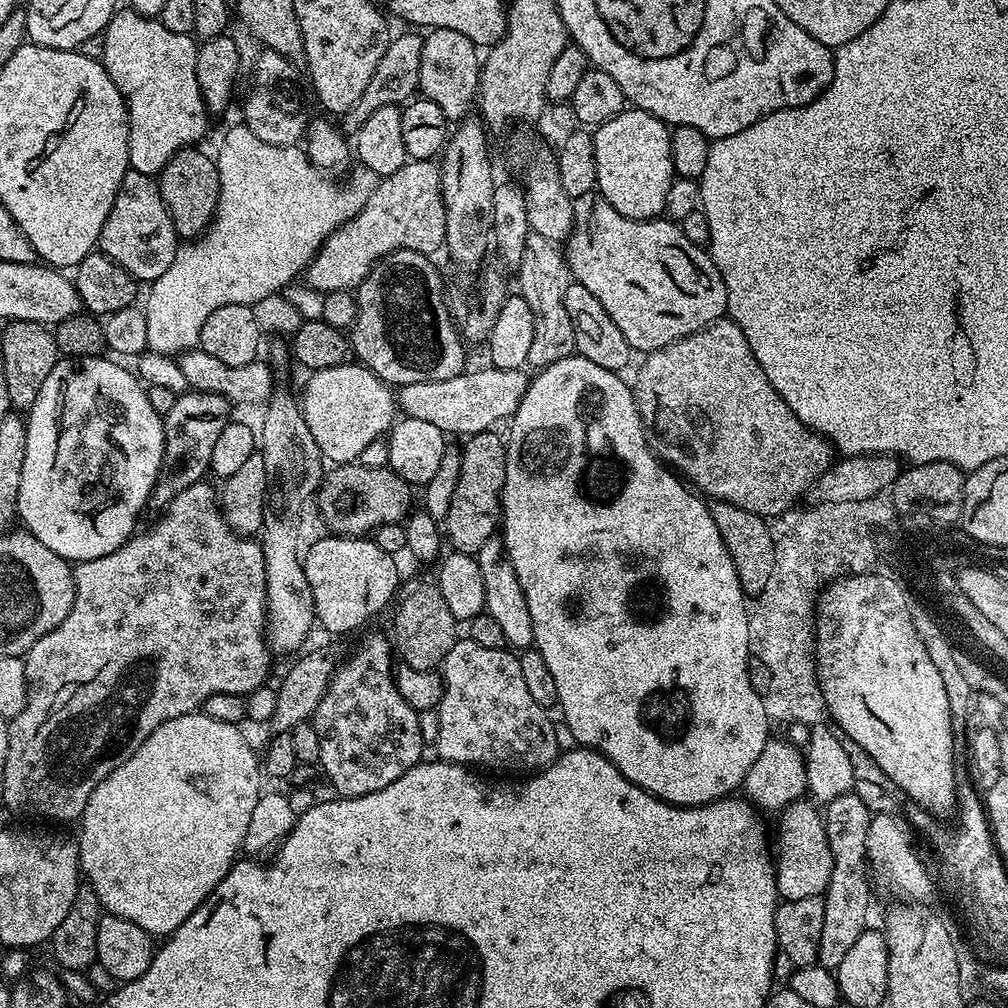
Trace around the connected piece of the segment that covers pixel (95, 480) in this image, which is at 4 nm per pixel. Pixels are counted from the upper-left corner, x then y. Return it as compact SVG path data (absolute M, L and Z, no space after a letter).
M104 356L61 358L56 361L54 370L50 370L46 382L42 382L42 390L38 390L38 398L34 406L26 413L26 423L28 425L26 462L22 462L22 482L18 485L18 506L16 507L19 523L31 532L34 538L38 538L42 546L50 546L54 554L58 554L69 562L102 558L132 539L137 531L136 519L139 518L140 511L144 507L146 509L149 507L156 479L164 466L164 421L151 406L150 398L140 377L134 373L127 373L119 366L114 366L113 362L108 362Z

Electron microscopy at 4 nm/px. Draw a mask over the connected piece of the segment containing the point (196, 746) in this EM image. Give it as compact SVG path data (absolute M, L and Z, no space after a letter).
M189 714L179 716L170 722L162 722L118 770L114 770L98 786L94 786L94 794L90 794L90 802L86 802L86 810L78 821L80 827L80 836L78 843L80 845L80 870L86 877L87 883L98 894L101 909L105 913L126 918L126 922L134 922L134 926L142 926L149 936L153 938L164 938L178 930L194 910L222 882L222 878L236 863L241 855L244 839L246 838L246 826L250 826L250 814L254 814L254 806L258 806L258 798L262 794L260 788L260 776L262 777L262 764L258 759L258 752L248 745L246 737L240 733L241 729L234 724L218 722L214 718L203 714Z

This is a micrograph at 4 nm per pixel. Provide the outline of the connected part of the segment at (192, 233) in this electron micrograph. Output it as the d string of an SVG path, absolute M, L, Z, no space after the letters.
M189 146L178 150L170 162L158 174L158 183L162 202L174 222L177 237L195 238L204 235L209 224L216 216L218 206L218 170L216 161L211 155L207 156L196 146Z

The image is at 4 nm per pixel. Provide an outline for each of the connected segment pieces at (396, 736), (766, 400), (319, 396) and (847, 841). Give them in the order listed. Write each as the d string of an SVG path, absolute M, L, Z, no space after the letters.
M368 636L356 648L356 653L333 671L326 694L315 712L311 713L310 723L317 732L320 749L319 767L324 767L328 780L337 788L341 797L365 796L374 794L374 790L382 790L390 786L406 770L421 763L426 745L419 728L420 713L398 694L394 675L394 648L389 637Z
M721 318L662 350L649 352L643 360L640 377L634 380L638 410L650 422L654 436L656 431L657 438L664 443L658 448L663 463L679 473L697 493L742 506L750 514L775 518L780 508L828 463L828 448L822 443L822 436L807 428L786 406L770 378L766 378L758 358L754 358L746 334L730 318Z
M359 362L330 366L326 370L312 372L309 377L304 384L300 409L304 412L306 426L310 426L310 434L314 434L314 442L318 442L321 457L332 466L357 463L362 450L370 442L381 439L397 419L398 405L394 399L393 389Z
M850 791L827 801L822 815L826 826L826 838L830 842L830 854L834 858L834 866L828 888L822 897L824 921L816 959L820 967L835 970L838 962L842 962L843 956L854 947L858 934L862 934L870 924L868 903L872 900L872 888L868 885L868 872L870 873L868 834L873 813L853 791Z

